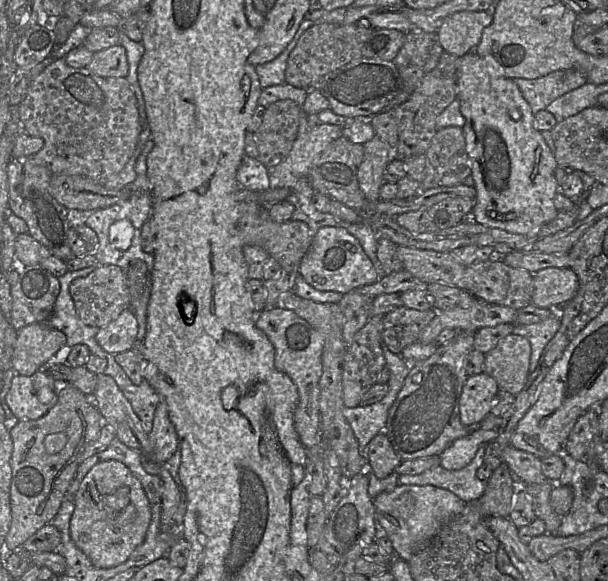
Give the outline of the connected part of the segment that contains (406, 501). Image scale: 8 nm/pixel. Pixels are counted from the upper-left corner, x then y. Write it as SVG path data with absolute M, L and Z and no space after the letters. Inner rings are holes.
M398 485L373 498L376 520L386 531L397 558L408 562L414 553L432 539L452 518L462 512L465 503L447 489L433 485Z

